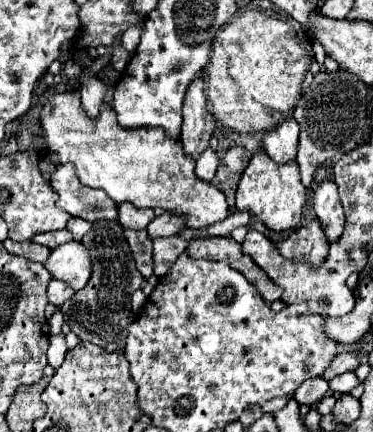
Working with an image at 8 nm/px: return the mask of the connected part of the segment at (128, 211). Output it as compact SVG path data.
M122 202L118 206L118 222L124 228L134 228L134 230L144 230L154 218L154 212L150 208L136 208L128 202Z

